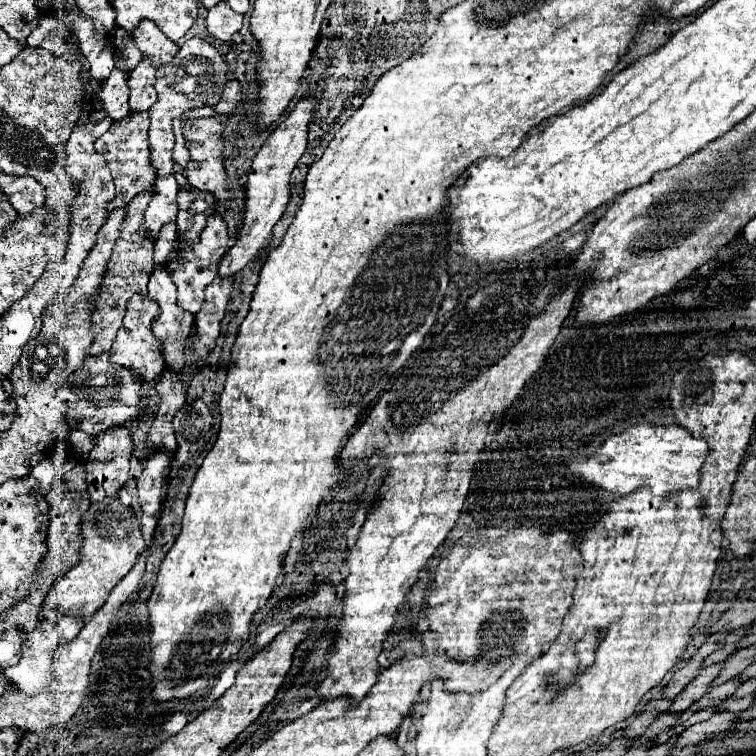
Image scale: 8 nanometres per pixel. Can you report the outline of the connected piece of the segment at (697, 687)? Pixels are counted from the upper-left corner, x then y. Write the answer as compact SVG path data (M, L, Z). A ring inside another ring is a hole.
M716 663L716 665L710 665L710 667L702 669L700 675L696 679L692 679L684 687L684 691L672 701L672 705L670 705L668 711L670 713L682 713L682 711L686 711L694 701L698 701L706 693L706 685L720 673L720 669L722 669L722 663Z

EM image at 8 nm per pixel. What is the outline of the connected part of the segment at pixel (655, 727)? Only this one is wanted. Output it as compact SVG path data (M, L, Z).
M662 713L662 715L658 715L658 717L654 719L654 723L652 723L652 741L656 739L656 735L658 735L660 731L672 727L674 723L676 723L676 717L674 717L674 715L670 715L670 713Z

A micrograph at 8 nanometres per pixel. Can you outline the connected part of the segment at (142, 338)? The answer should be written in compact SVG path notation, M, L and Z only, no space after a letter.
M134 295L128 301L128 309L126 309L126 315L124 315L124 325L120 327L120 331L118 331L116 339L114 339L114 345L110 349L112 363L134 369L144 381L154 379L156 375L160 375L166 369L166 363L162 359L162 353L160 353L160 343L156 341L156 337L152 333L152 327L150 327L152 321L156 319L156 315L158 315L156 301L152 301L148 297Z

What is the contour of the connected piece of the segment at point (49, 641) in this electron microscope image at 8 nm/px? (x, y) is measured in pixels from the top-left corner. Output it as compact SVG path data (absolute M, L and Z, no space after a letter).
M40 621L22 645L22 659L16 665L4 669L4 673L8 675L8 679L12 679L16 687L20 687L20 691L26 691L26 695L40 693L52 677L50 669L54 653L62 643L62 627Z

